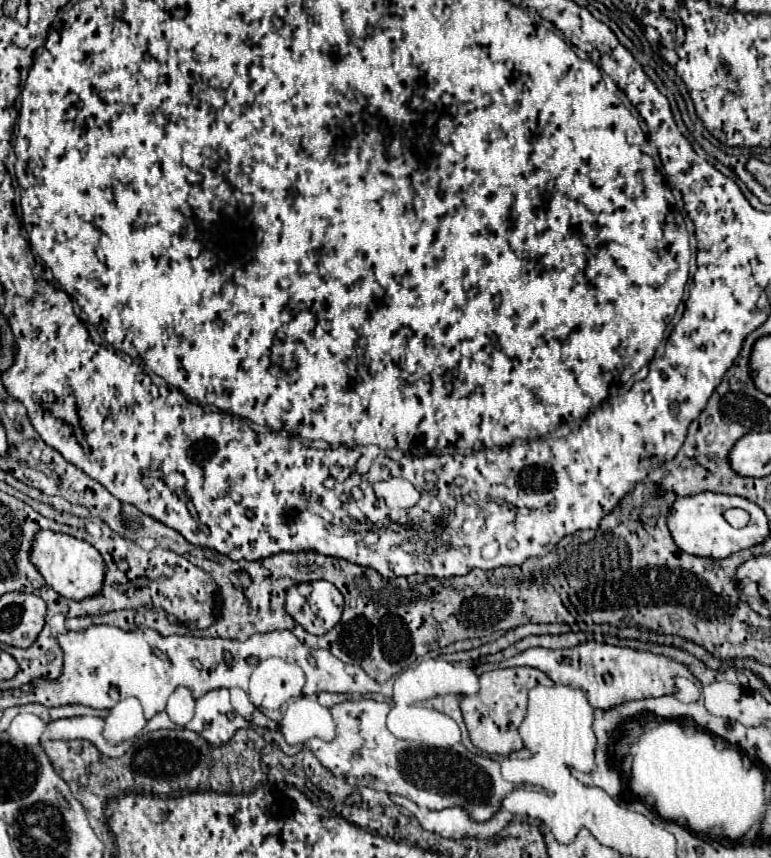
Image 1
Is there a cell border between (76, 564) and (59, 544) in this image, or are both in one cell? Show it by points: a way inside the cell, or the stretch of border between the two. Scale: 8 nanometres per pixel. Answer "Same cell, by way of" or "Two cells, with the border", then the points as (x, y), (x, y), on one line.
Same cell, by way of (71, 552)

